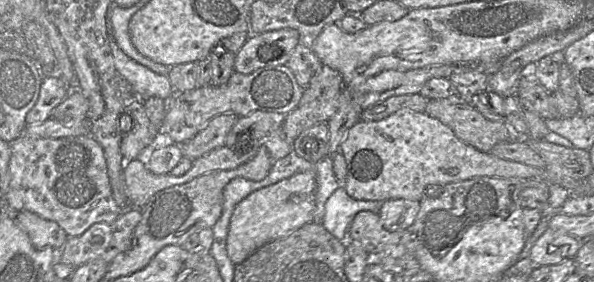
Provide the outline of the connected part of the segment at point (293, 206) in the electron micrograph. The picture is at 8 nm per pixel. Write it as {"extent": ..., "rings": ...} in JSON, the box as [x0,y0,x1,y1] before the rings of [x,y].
{"extent":[226,170,316,264],"rings":[[[308,170],[256,190],[243,199],[233,211],[226,238],[227,254],[233,264],[242,263],[263,245],[314,222],[316,189],[316,174]]]}

